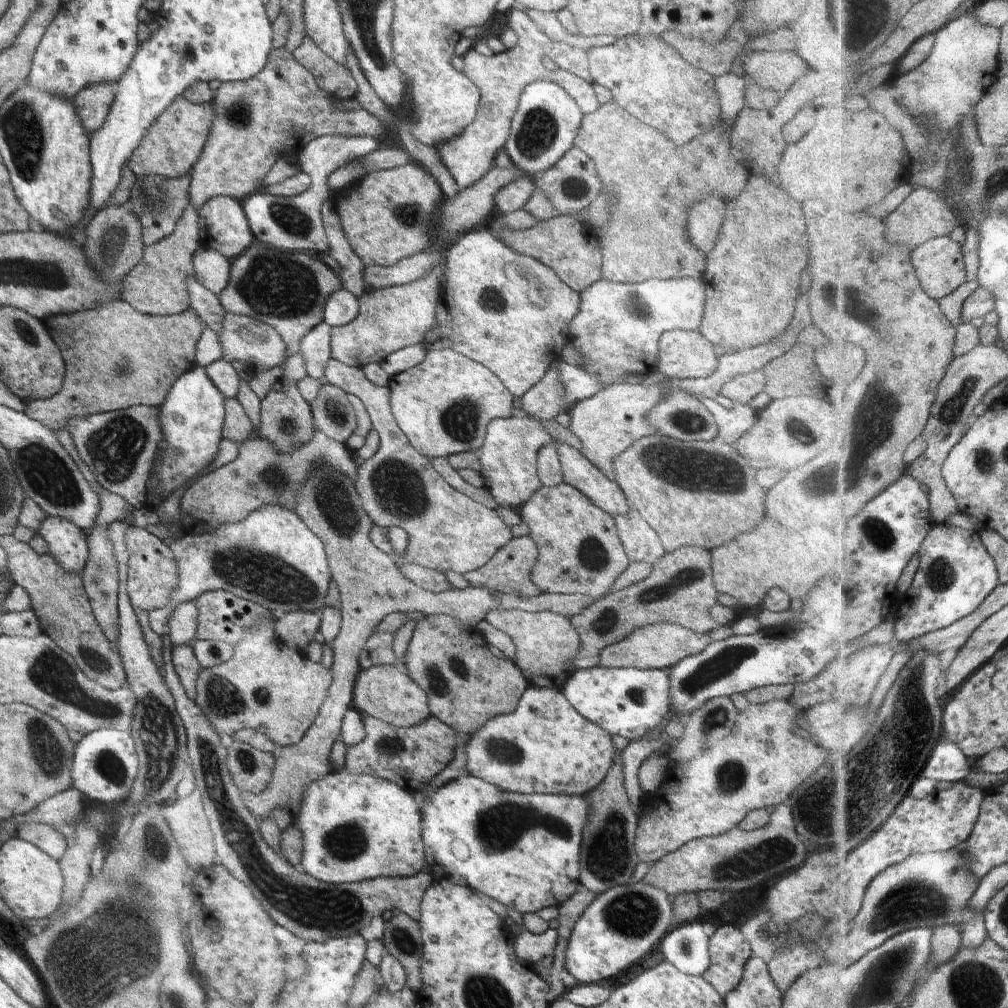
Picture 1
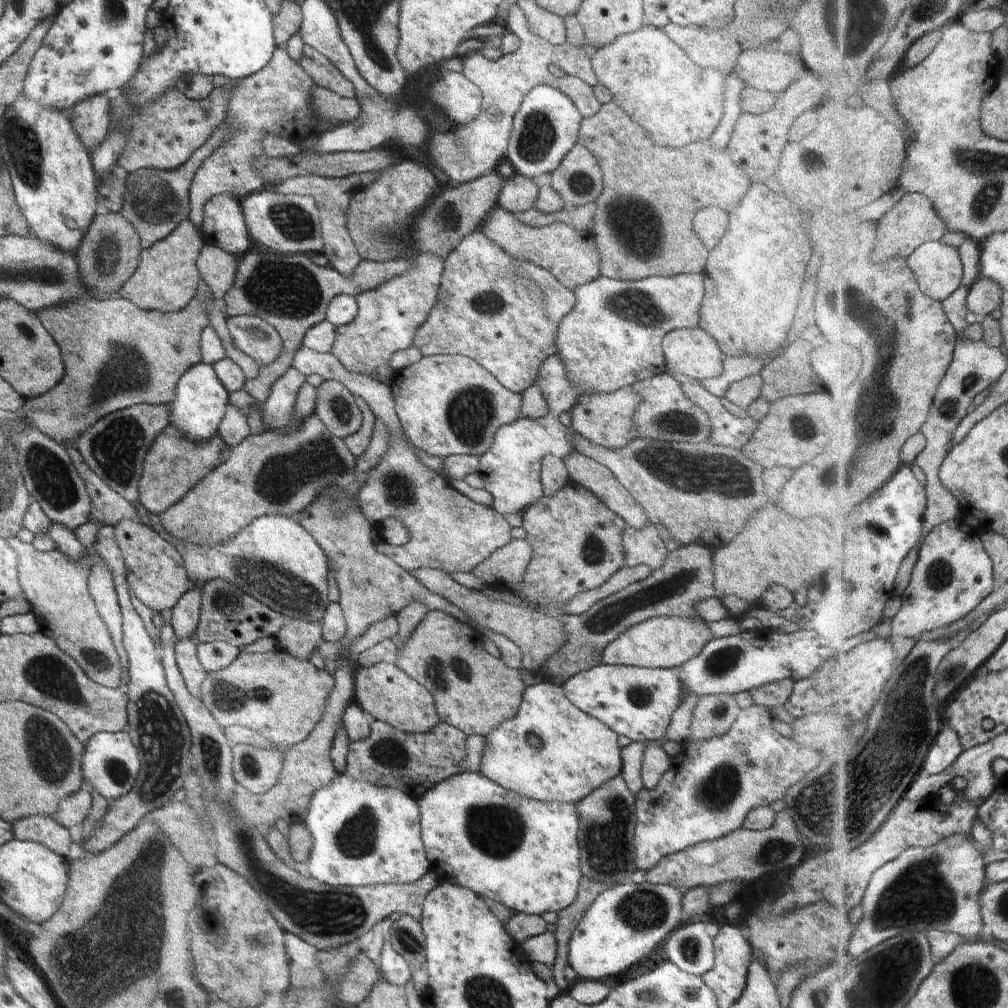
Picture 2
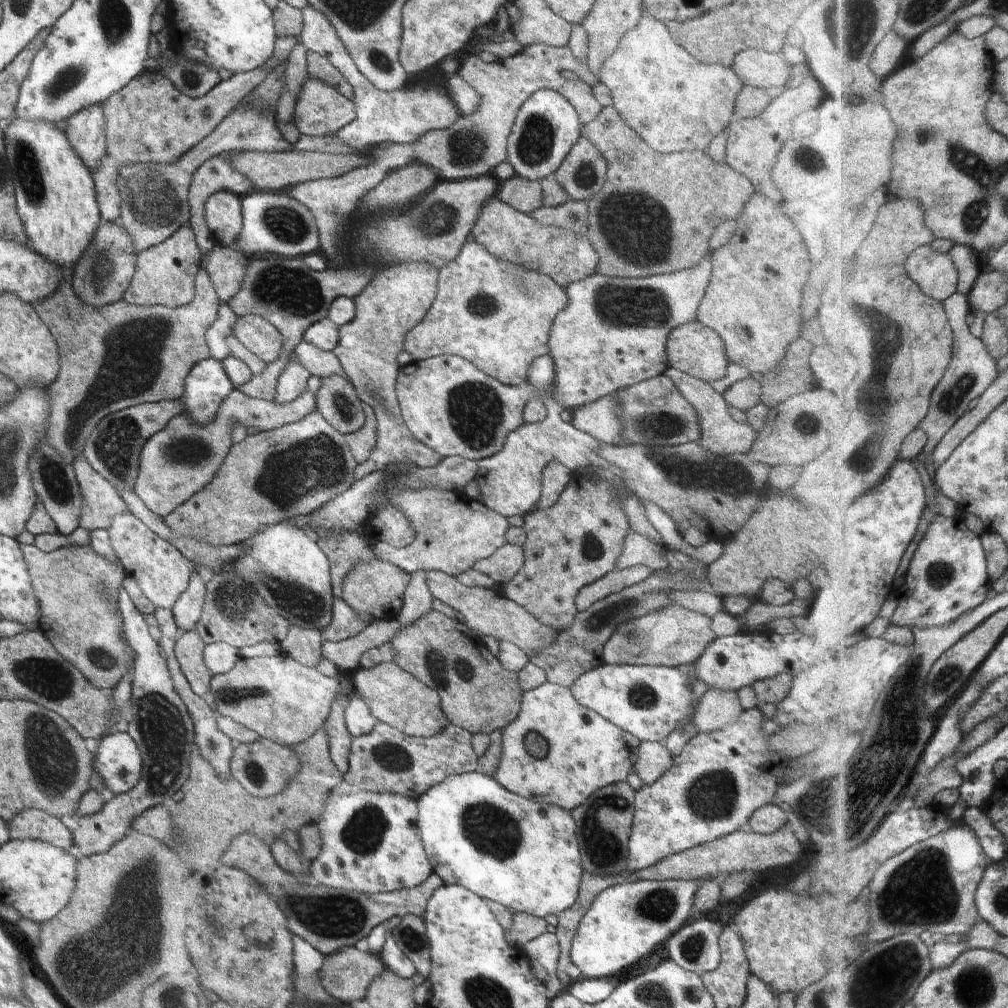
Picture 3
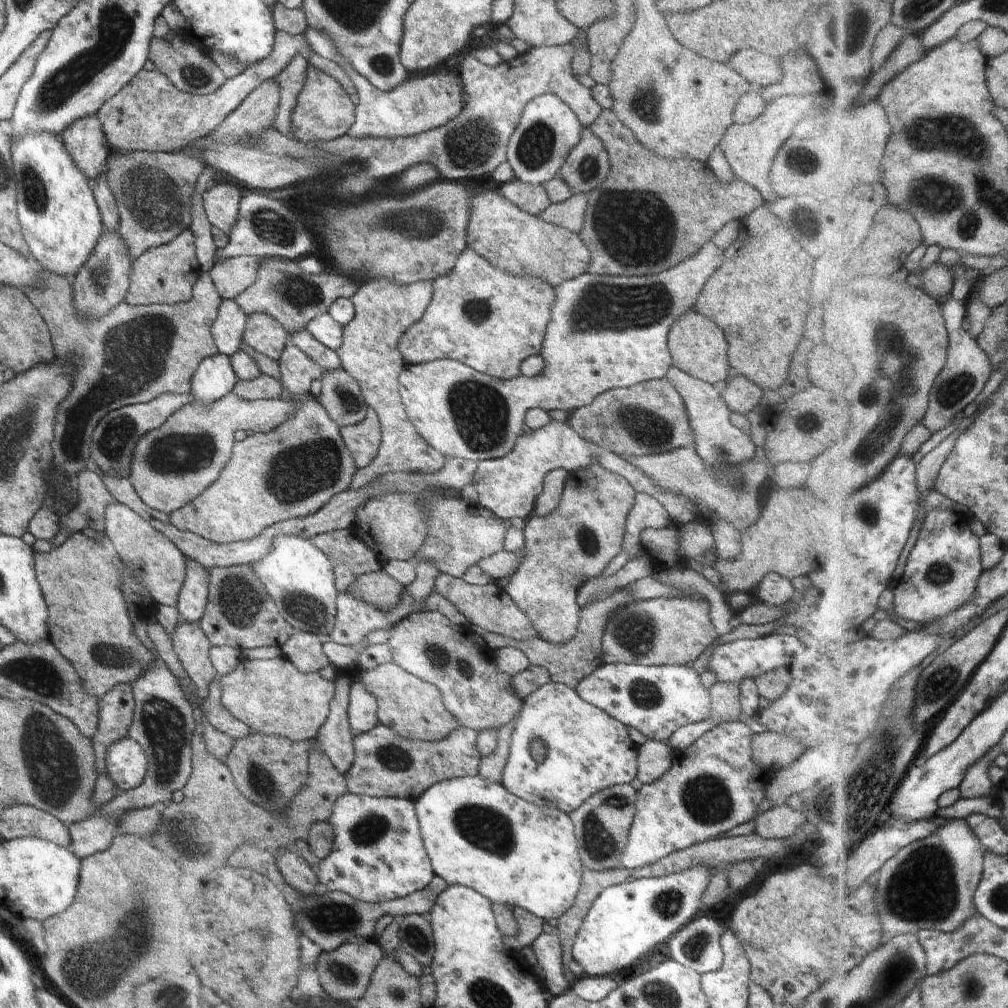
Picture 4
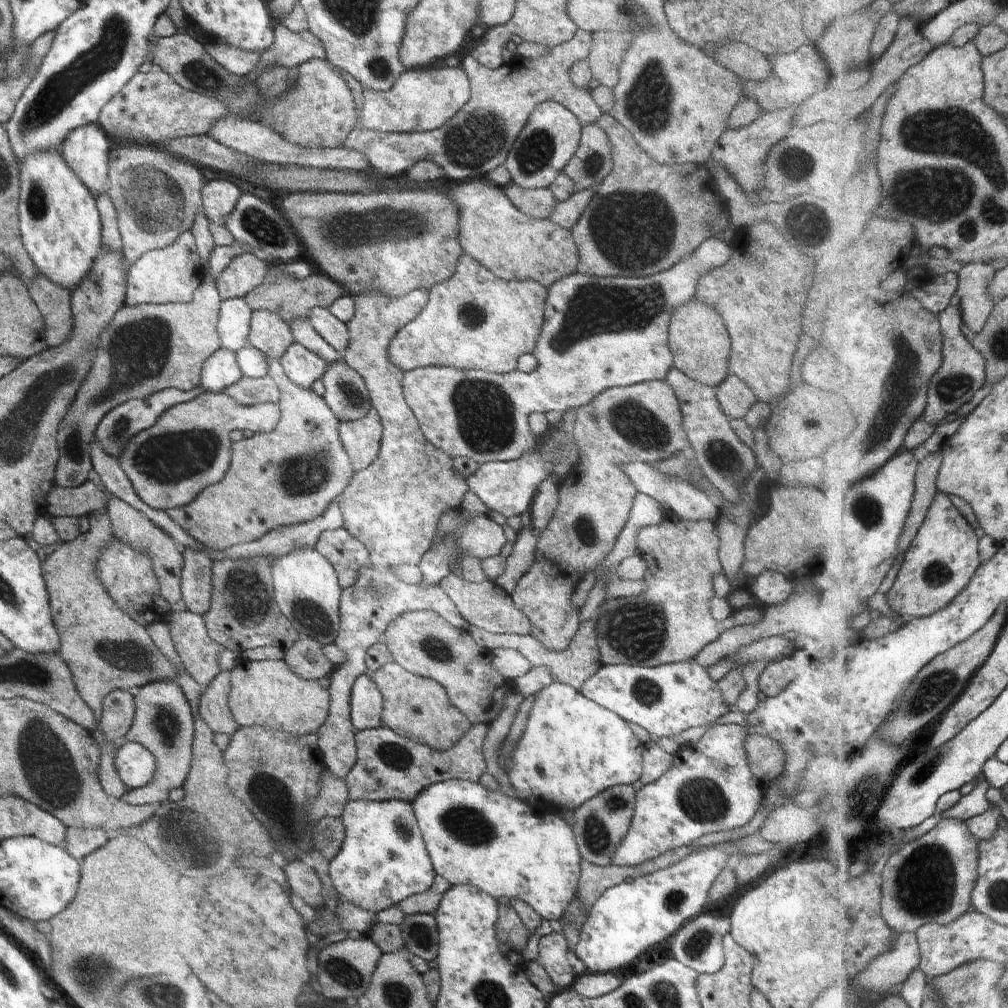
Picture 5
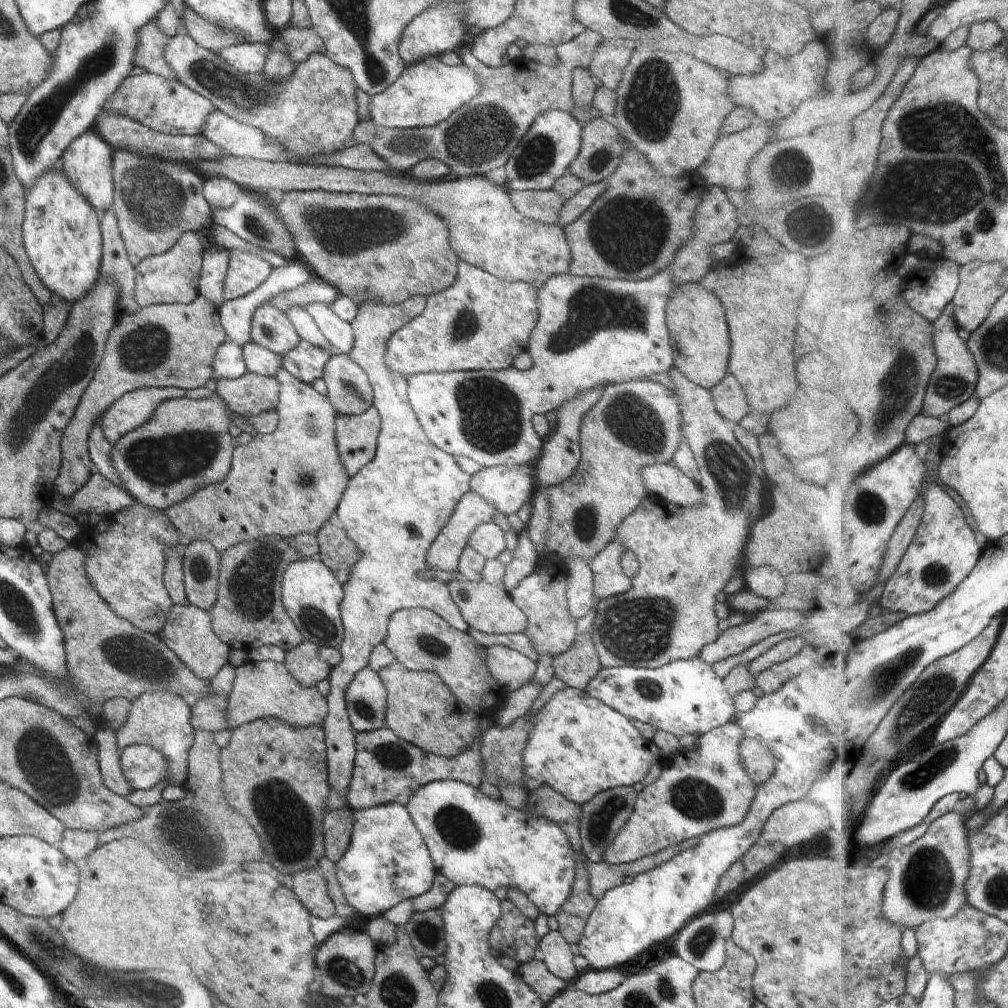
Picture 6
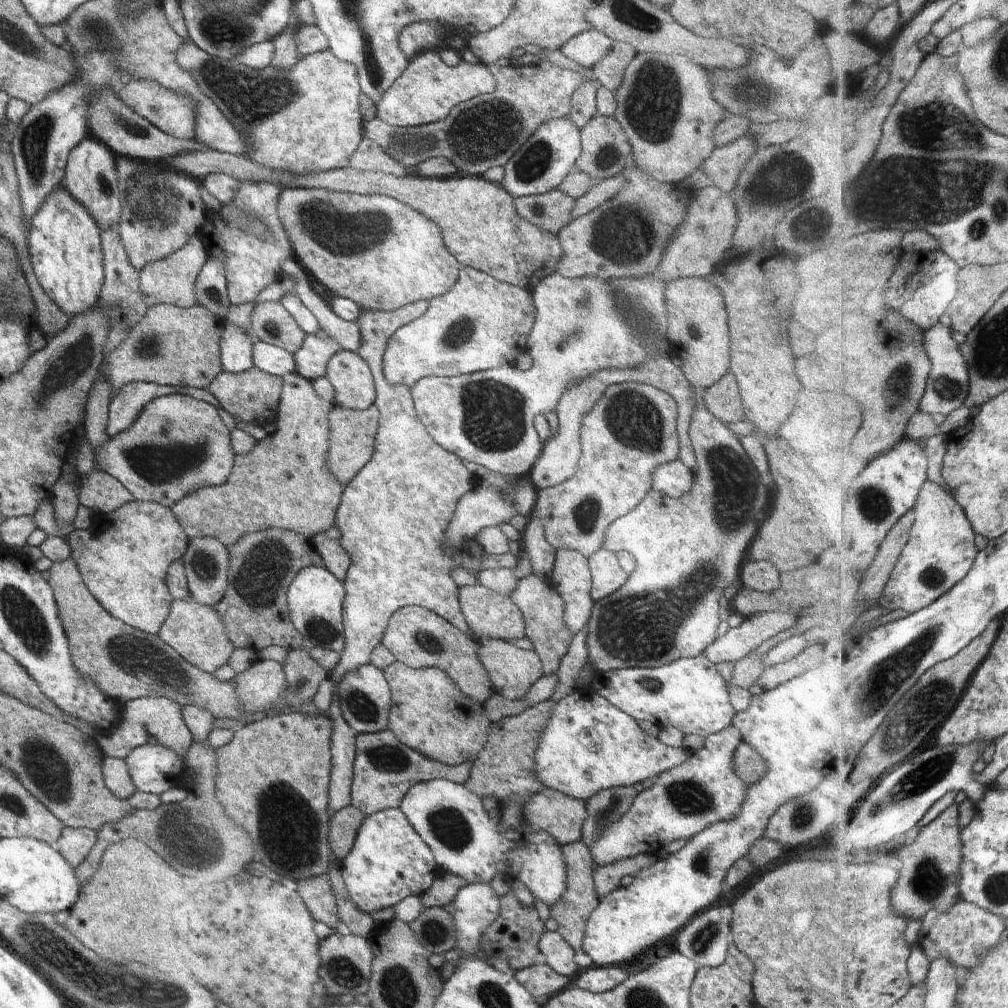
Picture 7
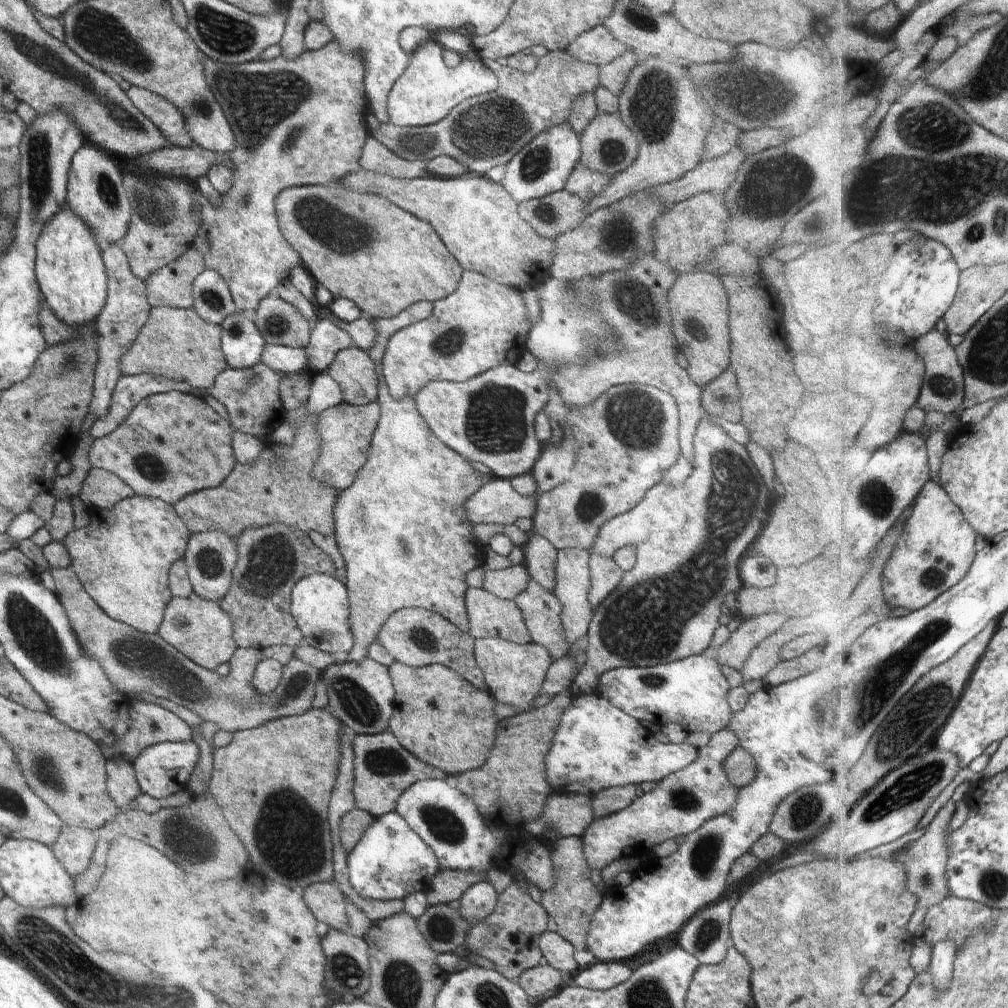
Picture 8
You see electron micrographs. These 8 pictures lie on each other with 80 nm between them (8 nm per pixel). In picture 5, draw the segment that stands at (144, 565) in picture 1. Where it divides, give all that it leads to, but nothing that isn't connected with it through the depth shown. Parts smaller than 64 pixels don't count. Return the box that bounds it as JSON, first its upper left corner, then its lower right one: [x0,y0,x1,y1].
[107,499,184,610]

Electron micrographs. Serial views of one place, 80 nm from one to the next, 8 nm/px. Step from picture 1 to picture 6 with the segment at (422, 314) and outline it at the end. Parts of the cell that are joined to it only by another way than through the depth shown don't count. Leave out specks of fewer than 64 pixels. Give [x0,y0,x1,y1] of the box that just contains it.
[323,295,471,799]

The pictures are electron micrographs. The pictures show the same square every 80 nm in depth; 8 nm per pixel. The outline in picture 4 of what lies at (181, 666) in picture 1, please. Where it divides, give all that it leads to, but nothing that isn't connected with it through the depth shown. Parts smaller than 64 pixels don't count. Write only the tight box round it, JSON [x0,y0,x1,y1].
[171,621,218,698]

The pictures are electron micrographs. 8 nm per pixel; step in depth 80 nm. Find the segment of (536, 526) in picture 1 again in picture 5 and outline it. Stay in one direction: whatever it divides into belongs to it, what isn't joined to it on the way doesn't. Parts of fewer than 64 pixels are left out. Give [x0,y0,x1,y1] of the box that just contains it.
[511,380,690,651]

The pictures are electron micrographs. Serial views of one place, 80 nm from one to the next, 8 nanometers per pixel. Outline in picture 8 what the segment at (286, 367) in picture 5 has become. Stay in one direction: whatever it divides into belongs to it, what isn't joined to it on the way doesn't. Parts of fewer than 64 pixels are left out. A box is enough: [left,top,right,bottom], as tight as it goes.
[305,318,354,374]

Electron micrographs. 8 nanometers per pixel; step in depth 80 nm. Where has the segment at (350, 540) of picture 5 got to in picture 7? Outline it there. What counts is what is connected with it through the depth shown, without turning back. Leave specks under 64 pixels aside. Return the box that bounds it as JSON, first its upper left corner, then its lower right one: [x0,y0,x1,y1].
[310,526,351,581]

